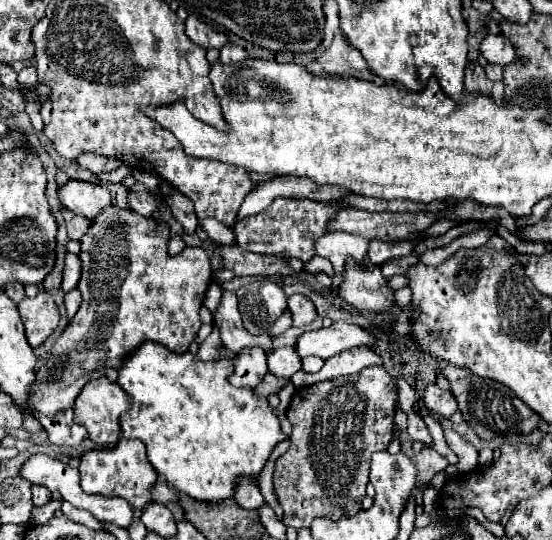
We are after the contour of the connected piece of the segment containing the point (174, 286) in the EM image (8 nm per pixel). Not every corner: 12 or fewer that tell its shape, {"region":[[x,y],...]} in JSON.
{"region":[[118,205],[80,239],[82,305],[36,371],[54,417],[142,341],[188,351],[204,247]]}

